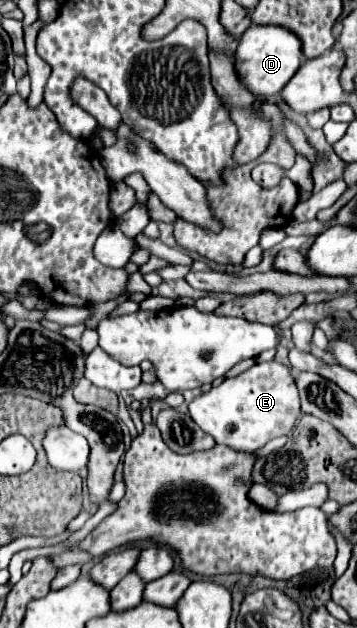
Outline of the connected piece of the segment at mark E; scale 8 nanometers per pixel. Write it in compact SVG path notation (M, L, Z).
M277 361L255 363L241 375L225 379L221 385L211 387L211 391L195 397L187 409L191 419L207 435L211 435L215 443L247 453L265 447L267 441L279 435L289 435L297 417L301 415L299 391L291 371Z

